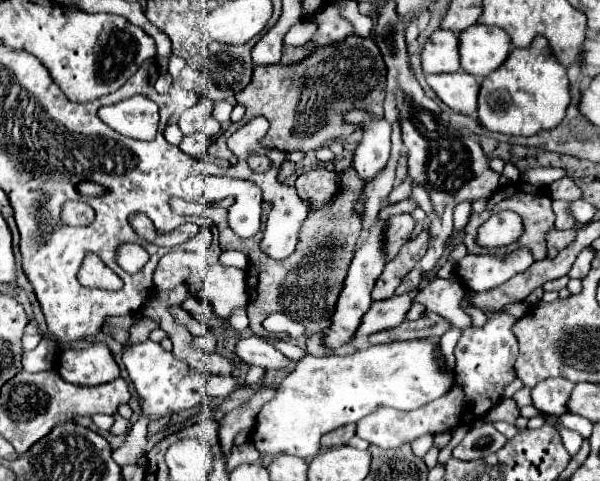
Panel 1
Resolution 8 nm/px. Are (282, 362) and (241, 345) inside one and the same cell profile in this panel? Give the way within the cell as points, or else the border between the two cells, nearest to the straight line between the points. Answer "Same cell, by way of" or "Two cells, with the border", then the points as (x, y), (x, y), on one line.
Same cell, by way of (270, 353)

